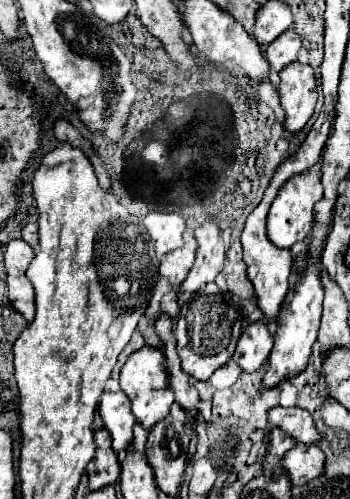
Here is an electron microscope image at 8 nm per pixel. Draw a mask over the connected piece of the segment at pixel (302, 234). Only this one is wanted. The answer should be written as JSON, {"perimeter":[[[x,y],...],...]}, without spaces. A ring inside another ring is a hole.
{"perimeter":[[[299,173],[291,179],[287,179],[279,191],[275,201],[269,207],[267,215],[267,237],[273,245],[291,249],[297,241],[303,241],[313,227],[313,217],[315,217],[315,203],[323,197],[323,185],[319,183],[319,173]]]}

